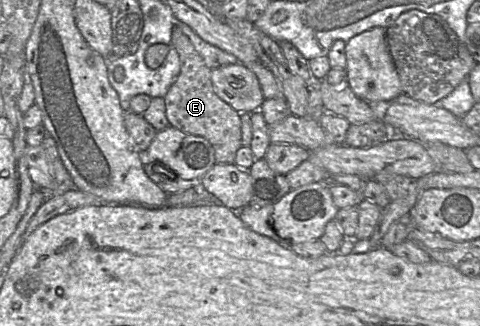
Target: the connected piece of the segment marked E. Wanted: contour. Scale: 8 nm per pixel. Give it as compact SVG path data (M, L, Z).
M174 28L172 32L172 43L179 54L181 68L177 79L164 96L165 114L169 126L175 127L186 134L206 139L213 147L215 164L233 164L237 150L242 146L240 113L217 96L211 80L212 70L205 65L189 38L179 28Z

